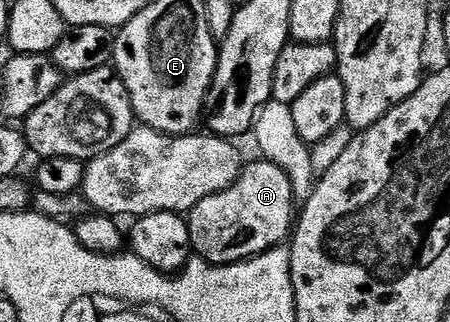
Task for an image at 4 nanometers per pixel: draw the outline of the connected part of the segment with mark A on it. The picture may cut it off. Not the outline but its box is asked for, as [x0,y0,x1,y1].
[188,158,295,264]

